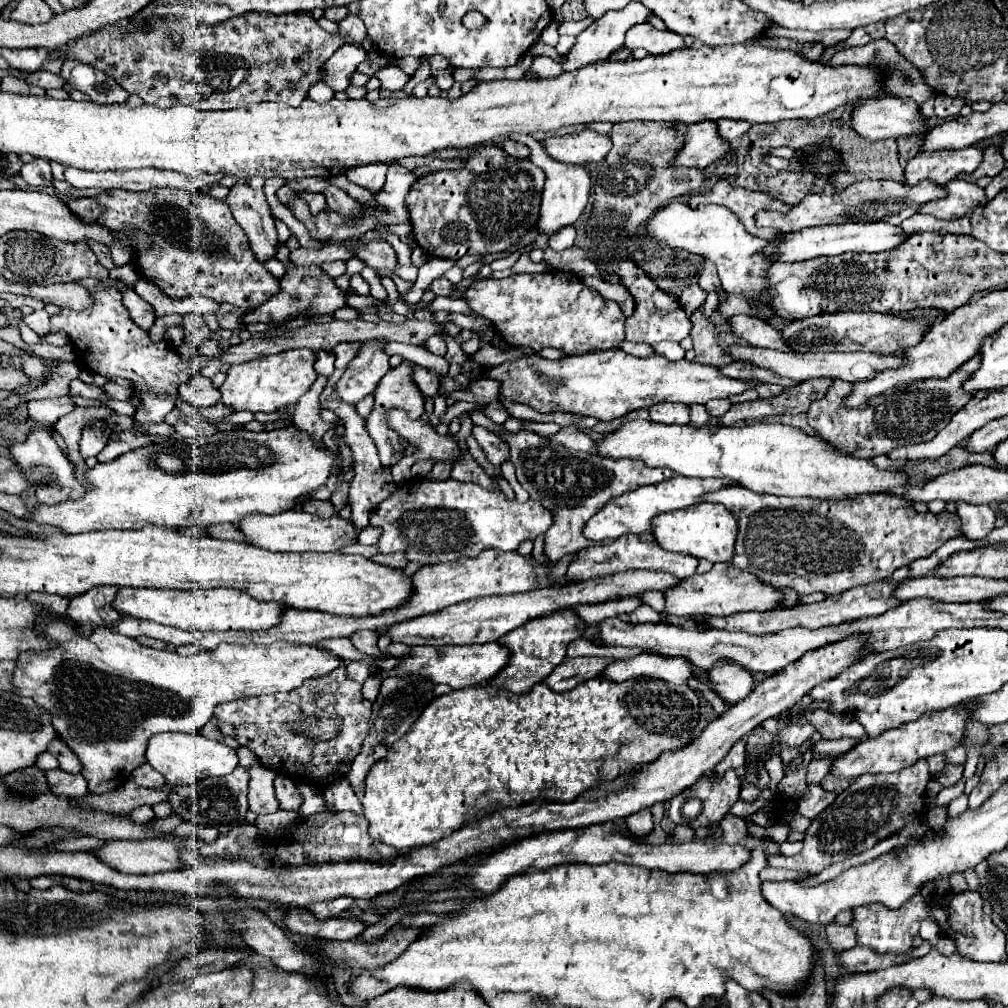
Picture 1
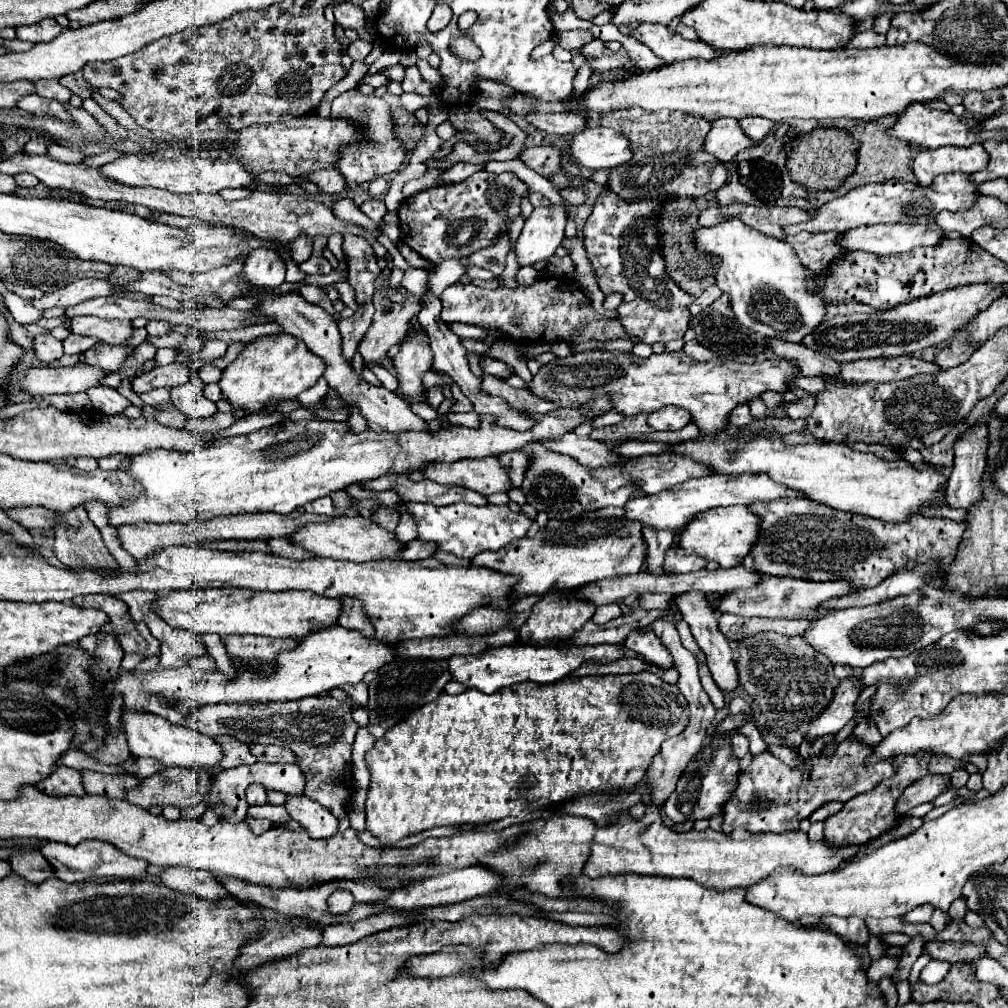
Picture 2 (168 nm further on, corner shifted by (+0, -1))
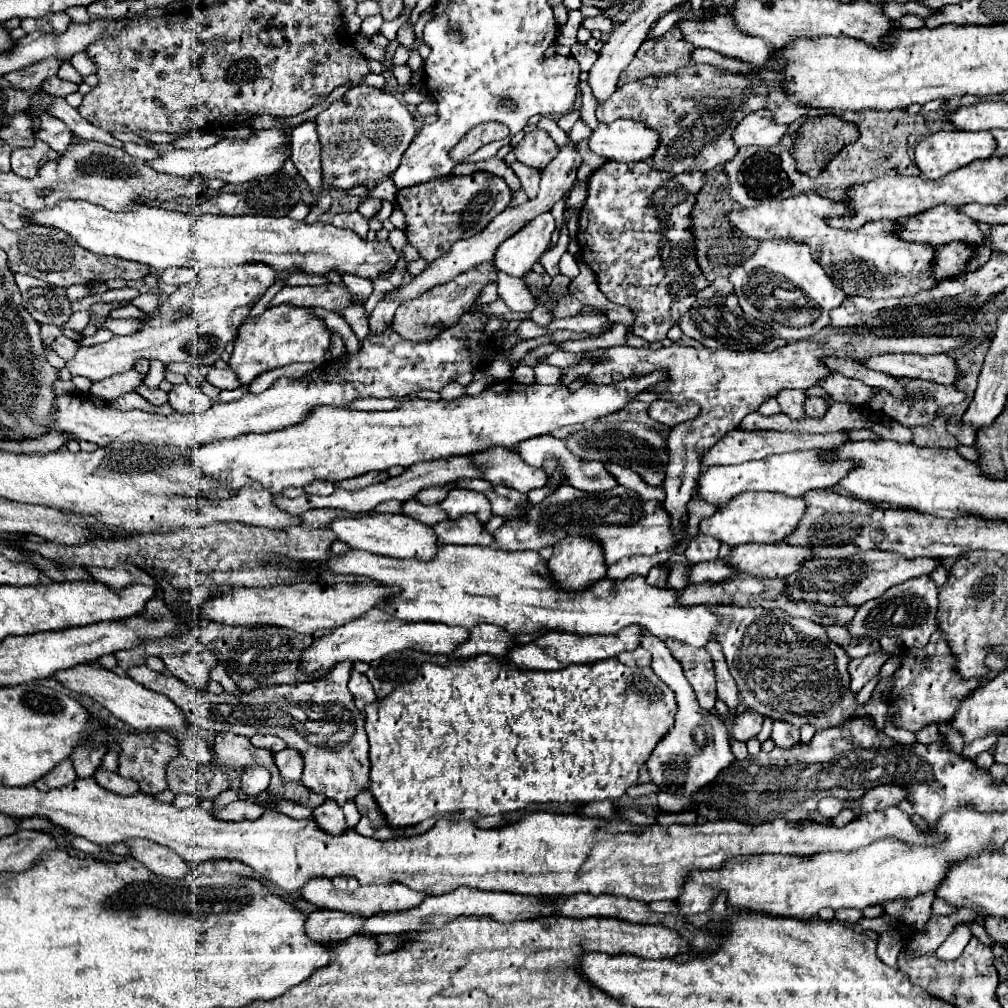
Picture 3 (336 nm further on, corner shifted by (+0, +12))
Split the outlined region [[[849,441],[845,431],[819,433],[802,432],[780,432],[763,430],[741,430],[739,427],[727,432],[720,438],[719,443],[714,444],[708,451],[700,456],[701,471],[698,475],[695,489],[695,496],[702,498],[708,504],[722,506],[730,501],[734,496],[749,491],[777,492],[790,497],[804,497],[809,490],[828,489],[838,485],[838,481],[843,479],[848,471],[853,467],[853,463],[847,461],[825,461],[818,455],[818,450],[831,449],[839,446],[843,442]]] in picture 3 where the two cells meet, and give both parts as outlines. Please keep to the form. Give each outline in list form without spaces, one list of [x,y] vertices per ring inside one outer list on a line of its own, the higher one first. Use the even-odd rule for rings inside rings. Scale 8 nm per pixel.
[[[739,427],[727,432],[720,438],[719,443],[714,444],[708,451],[700,456],[701,467],[713,465],[736,465],[749,460],[761,460],[766,456],[783,454],[793,451],[831,449],[843,442],[849,441],[845,431],[819,433],[780,432],[763,430],[741,430]]]
[[[818,450],[793,451],[783,454],[766,456],[761,460],[749,460],[736,465],[713,465],[701,471],[698,475],[695,489],[695,496],[702,498],[708,504],[722,506],[730,501],[734,496],[749,491],[777,492],[790,497],[804,497],[809,490],[828,489],[838,485],[838,481],[843,479],[848,471],[853,467],[853,463],[847,461],[825,461],[818,455]]]

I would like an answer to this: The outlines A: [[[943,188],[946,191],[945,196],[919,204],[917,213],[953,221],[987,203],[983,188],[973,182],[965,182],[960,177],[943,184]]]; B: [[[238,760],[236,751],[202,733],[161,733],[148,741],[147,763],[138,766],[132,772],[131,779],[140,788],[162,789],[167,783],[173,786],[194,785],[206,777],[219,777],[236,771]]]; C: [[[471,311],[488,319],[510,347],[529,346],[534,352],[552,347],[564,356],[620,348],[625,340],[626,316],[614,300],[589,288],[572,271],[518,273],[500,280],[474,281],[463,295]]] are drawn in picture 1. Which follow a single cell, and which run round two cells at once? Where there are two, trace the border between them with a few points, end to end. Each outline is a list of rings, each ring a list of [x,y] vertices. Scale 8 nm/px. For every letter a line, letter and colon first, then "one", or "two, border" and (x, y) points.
A: one
B: two, border (146, 763), (151, 765), (167, 782)
C: one

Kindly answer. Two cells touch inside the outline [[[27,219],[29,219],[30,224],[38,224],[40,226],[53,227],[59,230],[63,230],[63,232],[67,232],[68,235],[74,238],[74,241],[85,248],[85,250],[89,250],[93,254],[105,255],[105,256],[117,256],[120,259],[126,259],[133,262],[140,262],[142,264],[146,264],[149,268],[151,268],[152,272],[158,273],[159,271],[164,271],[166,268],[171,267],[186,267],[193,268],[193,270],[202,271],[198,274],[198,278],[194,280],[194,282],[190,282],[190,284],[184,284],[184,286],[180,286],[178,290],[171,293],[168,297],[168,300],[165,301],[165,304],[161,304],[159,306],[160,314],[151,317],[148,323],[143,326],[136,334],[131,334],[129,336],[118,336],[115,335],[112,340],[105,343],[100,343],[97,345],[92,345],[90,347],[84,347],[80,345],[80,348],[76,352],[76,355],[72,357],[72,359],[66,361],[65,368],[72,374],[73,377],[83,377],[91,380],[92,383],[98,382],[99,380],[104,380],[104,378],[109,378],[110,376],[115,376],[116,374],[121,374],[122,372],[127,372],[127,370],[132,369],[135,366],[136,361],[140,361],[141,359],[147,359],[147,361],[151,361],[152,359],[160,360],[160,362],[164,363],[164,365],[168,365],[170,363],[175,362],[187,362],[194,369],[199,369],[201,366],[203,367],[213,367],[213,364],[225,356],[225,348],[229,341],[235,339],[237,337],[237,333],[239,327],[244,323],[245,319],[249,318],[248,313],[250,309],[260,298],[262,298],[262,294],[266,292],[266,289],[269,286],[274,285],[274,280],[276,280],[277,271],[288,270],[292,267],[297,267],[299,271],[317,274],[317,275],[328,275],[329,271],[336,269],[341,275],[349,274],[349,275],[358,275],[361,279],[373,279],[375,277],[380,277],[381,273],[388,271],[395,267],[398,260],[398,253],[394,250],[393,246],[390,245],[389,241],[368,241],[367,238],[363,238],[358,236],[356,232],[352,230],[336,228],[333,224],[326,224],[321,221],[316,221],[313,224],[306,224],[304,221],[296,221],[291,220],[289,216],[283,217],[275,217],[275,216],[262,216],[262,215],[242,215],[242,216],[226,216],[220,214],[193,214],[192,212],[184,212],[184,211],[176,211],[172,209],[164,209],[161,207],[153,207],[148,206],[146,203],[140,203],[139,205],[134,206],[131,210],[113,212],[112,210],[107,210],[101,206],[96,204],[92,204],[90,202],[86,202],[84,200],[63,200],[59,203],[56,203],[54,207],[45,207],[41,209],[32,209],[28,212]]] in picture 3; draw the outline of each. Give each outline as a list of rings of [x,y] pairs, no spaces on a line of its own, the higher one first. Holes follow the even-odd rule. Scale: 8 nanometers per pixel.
[[[63,200],[54,207],[32,209],[27,219],[30,224],[53,227],[74,238],[74,241],[93,254],[117,256],[133,262],[146,264],[152,272],[158,273],[171,267],[186,267],[202,271],[206,268],[227,268],[245,263],[269,264],[273,271],[288,270],[297,267],[299,271],[328,275],[336,269],[341,275],[358,275],[361,279],[380,277],[381,273],[395,267],[398,253],[389,241],[368,241],[352,230],[336,228],[333,224],[316,221],[306,224],[304,221],[291,220],[289,216],[275,217],[262,215],[226,216],[220,214],[193,214],[140,203],[131,210],[113,212],[84,200]]]
[[[245,263],[232,267],[206,268],[198,274],[198,278],[190,284],[180,286],[178,290],[171,293],[165,304],[159,306],[160,314],[151,317],[148,323],[136,334],[129,336],[115,335],[112,340],[90,347],[80,345],[76,355],[66,361],[65,368],[73,377],[83,377],[91,380],[92,383],[104,380],[110,376],[127,372],[135,366],[136,361],[141,359],[160,360],[164,365],[175,362],[187,362],[194,369],[213,367],[213,364],[225,356],[225,348],[229,341],[237,337],[239,327],[249,318],[250,309],[266,292],[269,286],[274,285],[277,271],[273,271],[269,264]]]

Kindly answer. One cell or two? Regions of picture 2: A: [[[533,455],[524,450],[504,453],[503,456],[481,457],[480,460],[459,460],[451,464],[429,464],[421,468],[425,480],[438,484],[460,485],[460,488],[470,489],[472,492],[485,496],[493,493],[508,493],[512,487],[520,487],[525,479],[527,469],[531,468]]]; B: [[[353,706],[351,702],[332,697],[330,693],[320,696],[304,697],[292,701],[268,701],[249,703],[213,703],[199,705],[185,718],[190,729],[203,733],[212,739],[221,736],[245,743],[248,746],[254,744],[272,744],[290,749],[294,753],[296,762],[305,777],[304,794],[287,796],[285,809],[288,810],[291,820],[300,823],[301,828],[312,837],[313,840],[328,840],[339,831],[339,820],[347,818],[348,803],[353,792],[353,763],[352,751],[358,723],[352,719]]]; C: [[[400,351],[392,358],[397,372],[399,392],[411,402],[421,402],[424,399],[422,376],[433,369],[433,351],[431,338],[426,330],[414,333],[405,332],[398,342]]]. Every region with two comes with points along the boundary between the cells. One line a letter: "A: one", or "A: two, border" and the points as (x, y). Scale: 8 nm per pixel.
A: two, border (499, 456), (499, 462), (507, 471), (514, 485)
B: two, border (303, 794), (325, 806), (338, 820)
C: one

